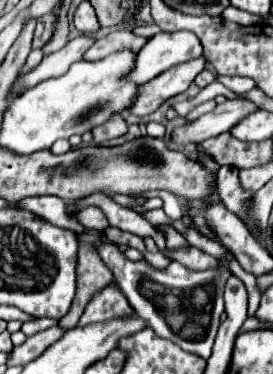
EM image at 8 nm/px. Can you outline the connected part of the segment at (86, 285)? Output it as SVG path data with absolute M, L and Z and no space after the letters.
M88 231L88 233L80 235L82 243L78 249L78 265L76 265L76 277L78 277L76 279L76 297L72 301L72 309L62 317L60 327L74 329L78 325L78 319L84 313L84 307L90 301L90 297L98 289L102 289L114 281L112 271L96 255L96 237L102 237L102 233Z

